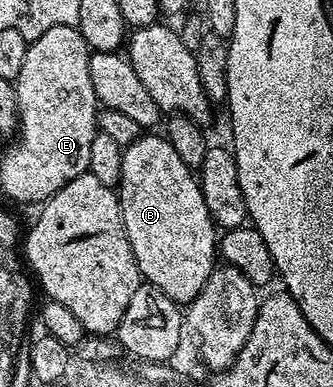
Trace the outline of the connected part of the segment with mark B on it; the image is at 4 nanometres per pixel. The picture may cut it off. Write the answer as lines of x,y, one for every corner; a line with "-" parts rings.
142,134
130,147
124,148
119,198
123,225
142,280
163,289
163,293
178,305
188,305
192,299
197,299
199,289
207,285
207,277
211,277
219,259
219,231
211,213
207,213
207,201
203,201
198,176
183,165
179,153
175,153
164,134

